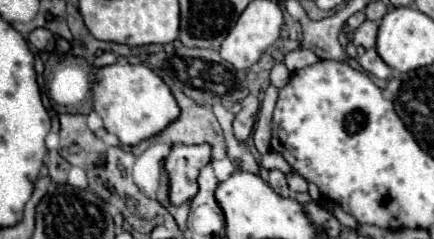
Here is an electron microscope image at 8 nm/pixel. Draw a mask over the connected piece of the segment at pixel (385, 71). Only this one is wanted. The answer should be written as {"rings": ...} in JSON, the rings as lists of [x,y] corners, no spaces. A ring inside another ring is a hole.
{"rings":[[[366,49],[364,55],[358,57],[358,63],[362,65],[362,69],[366,73],[372,73],[378,79],[388,79],[390,73],[392,73],[392,69],[380,59],[380,55],[376,53],[376,49]]]}

